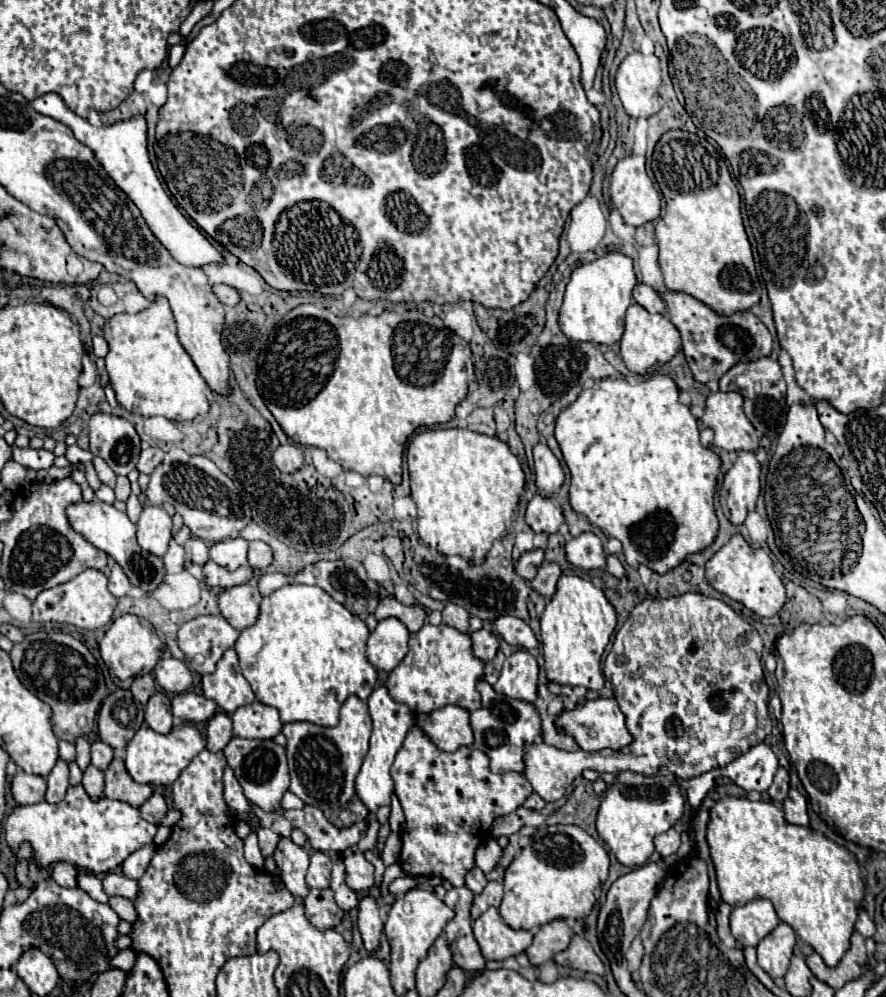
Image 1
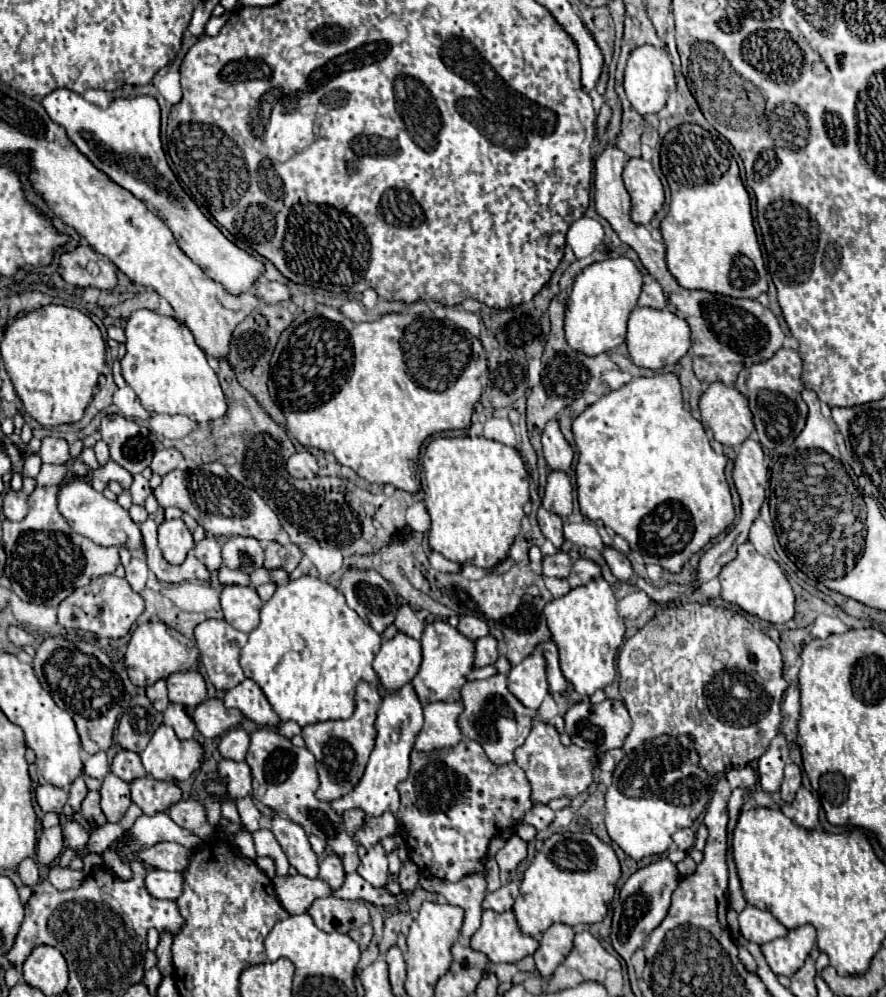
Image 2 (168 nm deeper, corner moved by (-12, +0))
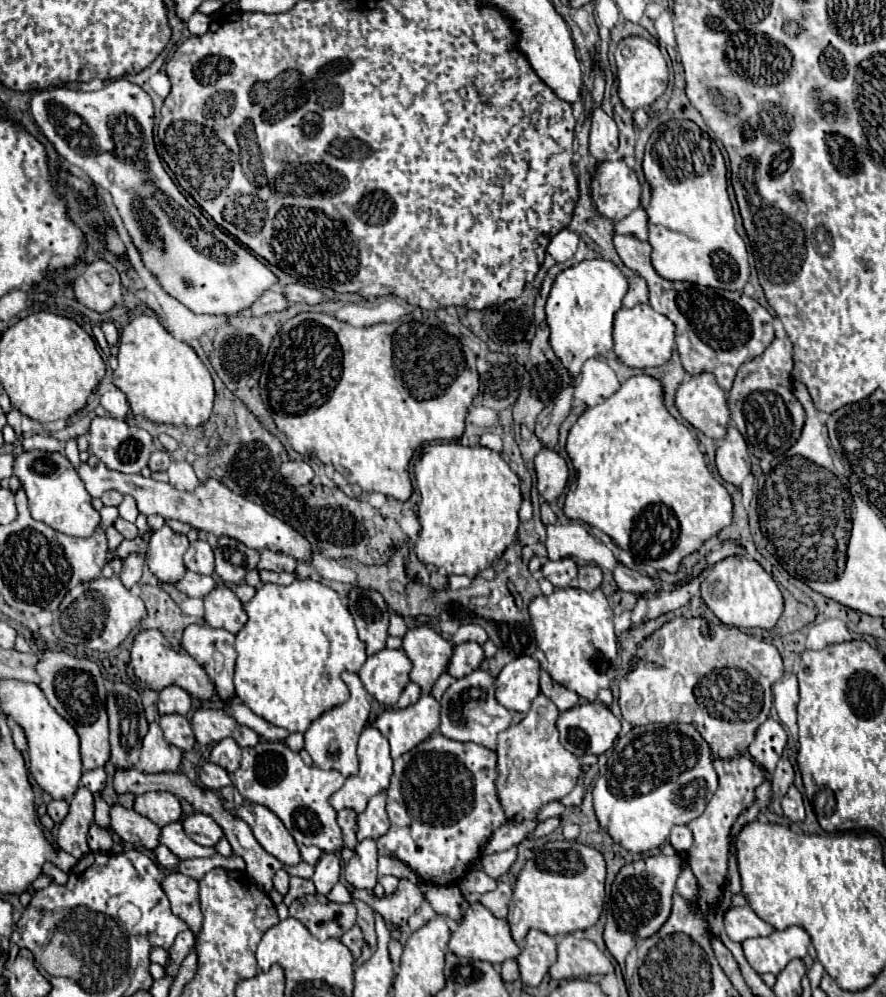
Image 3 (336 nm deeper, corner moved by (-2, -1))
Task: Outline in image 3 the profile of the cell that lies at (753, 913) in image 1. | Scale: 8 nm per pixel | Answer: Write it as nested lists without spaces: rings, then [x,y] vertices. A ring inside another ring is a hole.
[[[748,905],[728,909],[724,915],[724,927],[726,927],[728,937],[738,943],[750,937],[764,937],[774,931],[774,927],[762,921]]]

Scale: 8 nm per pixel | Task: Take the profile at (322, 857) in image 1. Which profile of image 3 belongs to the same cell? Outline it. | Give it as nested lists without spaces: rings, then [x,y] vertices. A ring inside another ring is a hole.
[[[322,853],[318,859],[318,865],[314,867],[314,885],[316,891],[322,895],[328,895],[330,889],[338,883],[340,877],[340,861],[334,853]]]

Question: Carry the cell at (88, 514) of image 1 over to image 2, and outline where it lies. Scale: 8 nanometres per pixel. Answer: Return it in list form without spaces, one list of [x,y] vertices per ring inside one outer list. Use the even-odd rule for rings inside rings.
[[[66,476],[60,482],[58,512],[66,518],[66,522],[70,524],[70,528],[74,532],[90,538],[96,544],[100,544],[100,546],[118,546],[118,548],[126,546],[134,554],[136,552],[142,554],[142,536],[140,536],[138,526],[130,520],[128,512],[118,502],[112,502],[112,500],[104,498],[104,494],[96,492],[90,484],[86,484],[78,476]]]

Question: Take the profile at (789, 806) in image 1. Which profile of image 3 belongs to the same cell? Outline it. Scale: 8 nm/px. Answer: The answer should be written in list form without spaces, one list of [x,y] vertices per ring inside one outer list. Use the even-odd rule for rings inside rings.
[[[792,785],[790,791],[786,793],[786,797],[782,799],[782,811],[784,811],[784,815],[786,815],[790,821],[794,821],[794,823],[804,821],[802,795],[800,795],[800,791],[798,791],[794,785]]]

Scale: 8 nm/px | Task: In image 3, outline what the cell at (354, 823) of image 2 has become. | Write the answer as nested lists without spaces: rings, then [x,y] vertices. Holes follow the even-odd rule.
[[[352,809],[338,811],[338,825],[344,835],[344,847],[354,849],[358,845],[358,841],[356,841],[356,813]]]

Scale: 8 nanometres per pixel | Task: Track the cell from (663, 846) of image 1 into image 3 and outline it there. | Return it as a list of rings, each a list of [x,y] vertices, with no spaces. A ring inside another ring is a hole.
[[[680,825],[680,827],[674,827],[672,833],[670,833],[670,843],[672,847],[678,851],[678,853],[684,853],[690,849],[692,845],[692,831],[686,827],[686,825]]]

